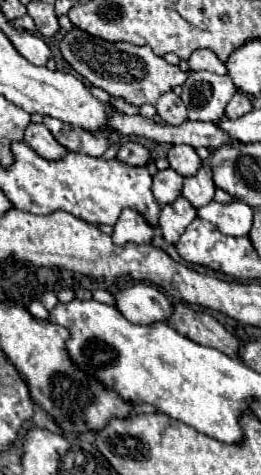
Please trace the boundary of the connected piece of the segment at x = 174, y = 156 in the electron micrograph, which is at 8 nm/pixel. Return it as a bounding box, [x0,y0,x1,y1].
[167,145,201,177]

